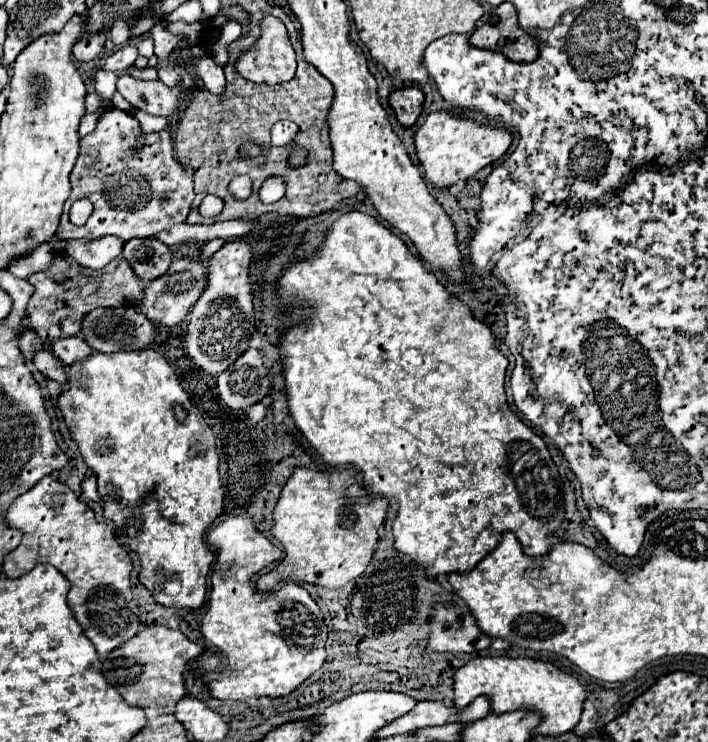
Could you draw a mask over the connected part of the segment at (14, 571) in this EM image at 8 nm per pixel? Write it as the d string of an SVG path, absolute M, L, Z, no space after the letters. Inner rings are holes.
M52 476L42 478L34 488L16 498L6 512L6 524L8 528L22 530L24 540L4 558L4 576L18 578L38 562L56 566L70 582L68 606L100 656L108 656L138 632L140 620L130 592L132 562L116 542L114 528L98 524L94 512L66 484Z

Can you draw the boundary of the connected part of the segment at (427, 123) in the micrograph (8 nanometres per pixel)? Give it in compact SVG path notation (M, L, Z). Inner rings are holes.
M434 112L428 114L422 126L414 134L416 156L424 166L426 178L432 182L434 188L450 188L462 180L472 178L484 166L496 162L512 144L512 136L508 130L498 130L492 126L480 126L474 120L456 118L450 112Z

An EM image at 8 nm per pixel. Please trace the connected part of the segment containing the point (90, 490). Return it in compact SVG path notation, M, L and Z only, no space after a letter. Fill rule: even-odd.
M90 476L82 482L82 490L84 490L84 496L92 502L100 502L100 494L98 494L98 486L96 486L96 478Z

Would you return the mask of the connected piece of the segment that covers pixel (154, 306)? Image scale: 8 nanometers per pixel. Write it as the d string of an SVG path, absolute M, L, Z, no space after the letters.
M186 258L186 266L182 270L170 268L160 278L148 282L148 286L144 286L144 296L138 300L134 310L140 310L154 324L174 326L180 320L184 320L190 306L200 296L200 290L204 290L204 282L206 282L206 268L202 268L198 262L192 262Z

